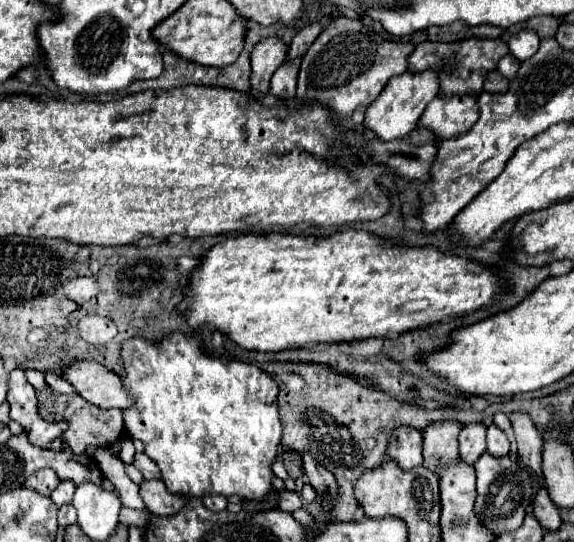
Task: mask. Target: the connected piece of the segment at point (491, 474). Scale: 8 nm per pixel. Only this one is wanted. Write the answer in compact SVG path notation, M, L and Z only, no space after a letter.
M483 453L479 461L475 463L477 471L477 503L475 511L479 517L487 515L487 497L489 497L489 485L503 473L503 459L493 457L489 453Z

